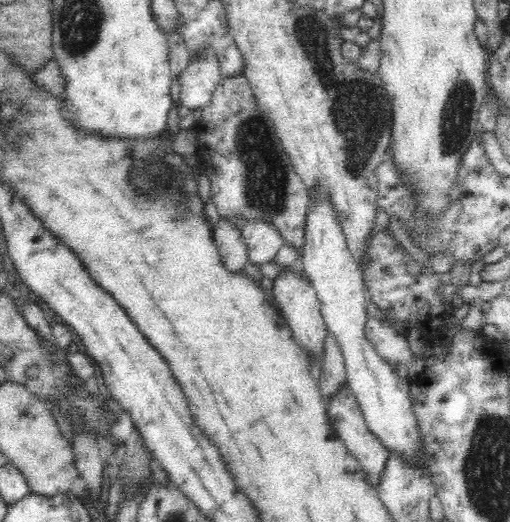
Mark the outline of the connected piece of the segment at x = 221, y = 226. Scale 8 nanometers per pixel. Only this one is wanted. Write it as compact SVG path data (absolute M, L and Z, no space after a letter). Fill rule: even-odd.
M220 217L213 227L213 240L224 267L232 273L243 273L242 267L249 259L241 230L234 227L227 219Z

